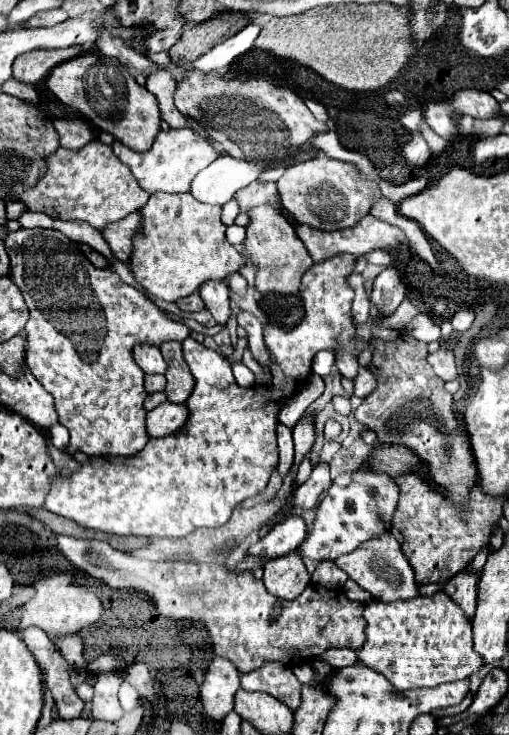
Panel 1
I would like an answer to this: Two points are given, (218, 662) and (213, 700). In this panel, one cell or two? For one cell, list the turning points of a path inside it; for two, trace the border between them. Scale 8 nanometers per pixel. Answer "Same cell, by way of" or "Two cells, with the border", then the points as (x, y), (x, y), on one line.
Same cell, by way of (216, 681)

